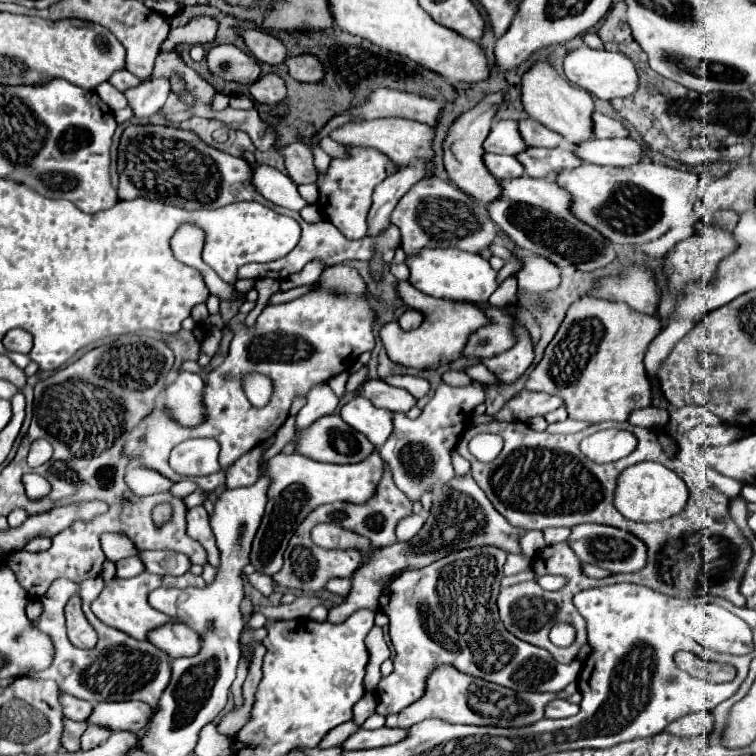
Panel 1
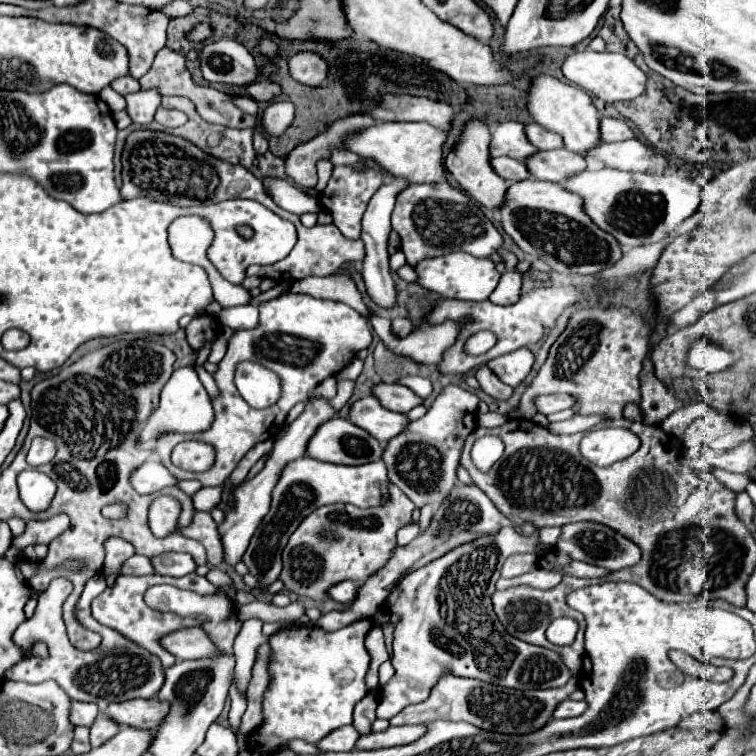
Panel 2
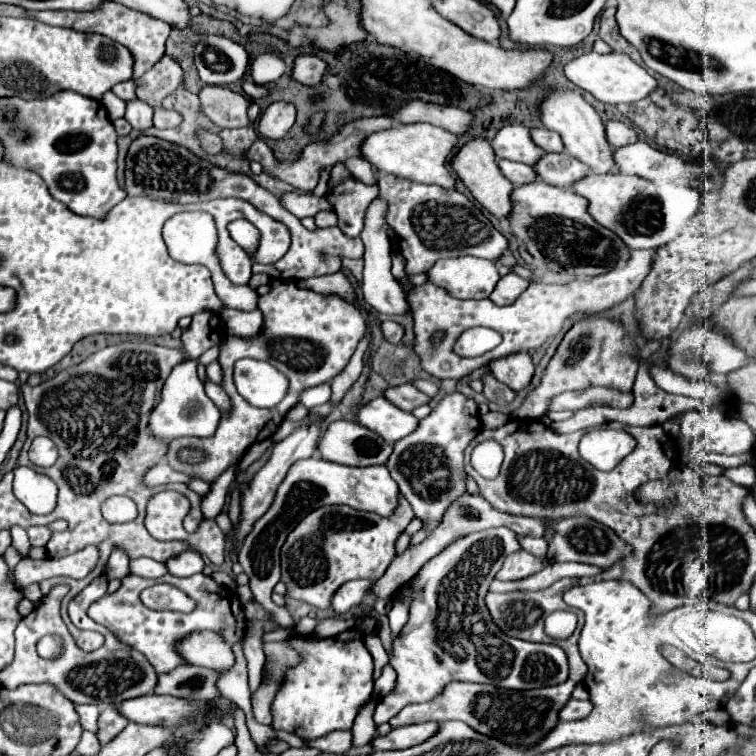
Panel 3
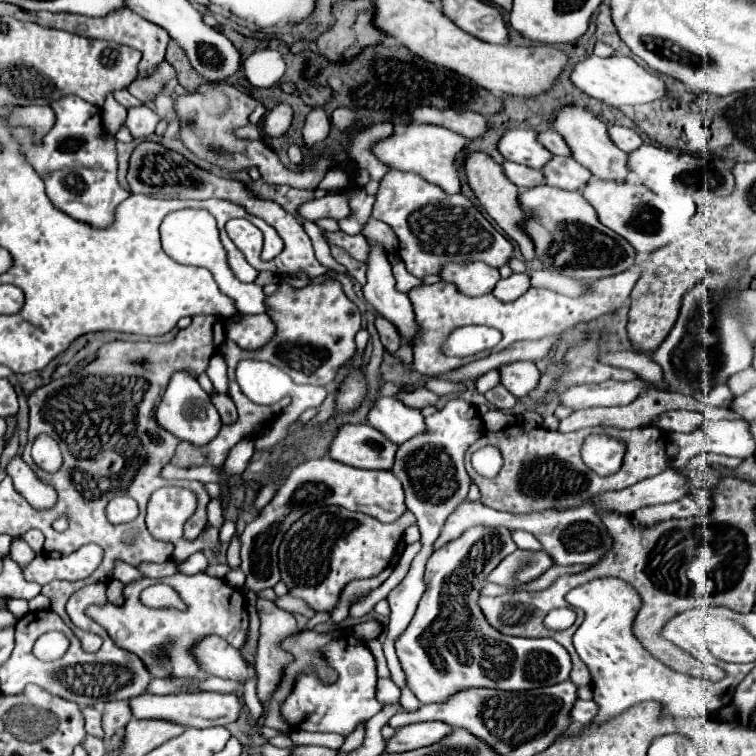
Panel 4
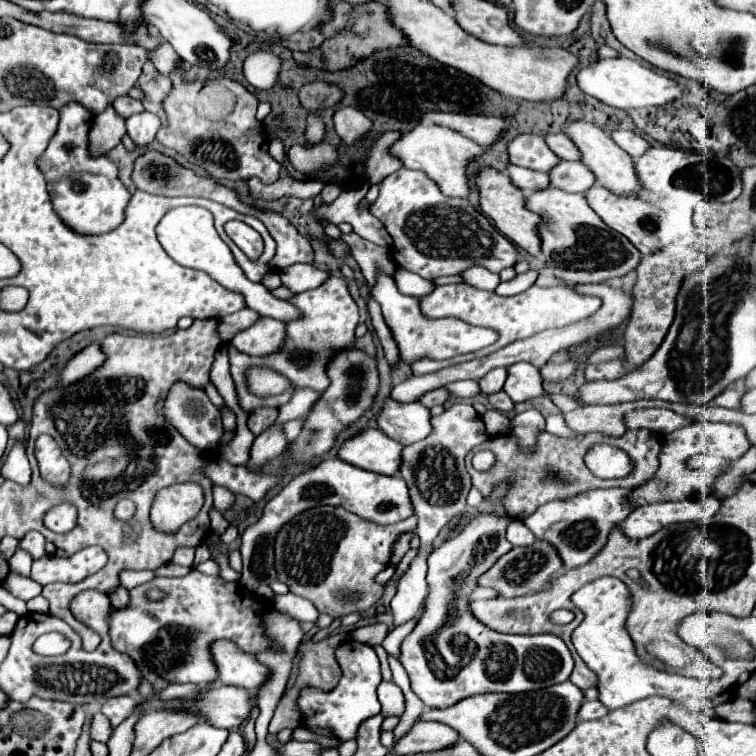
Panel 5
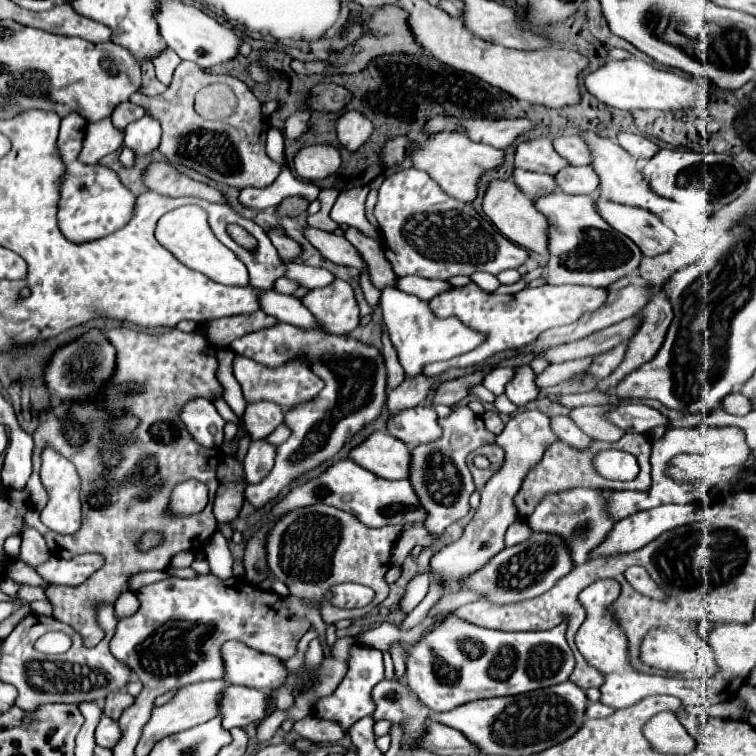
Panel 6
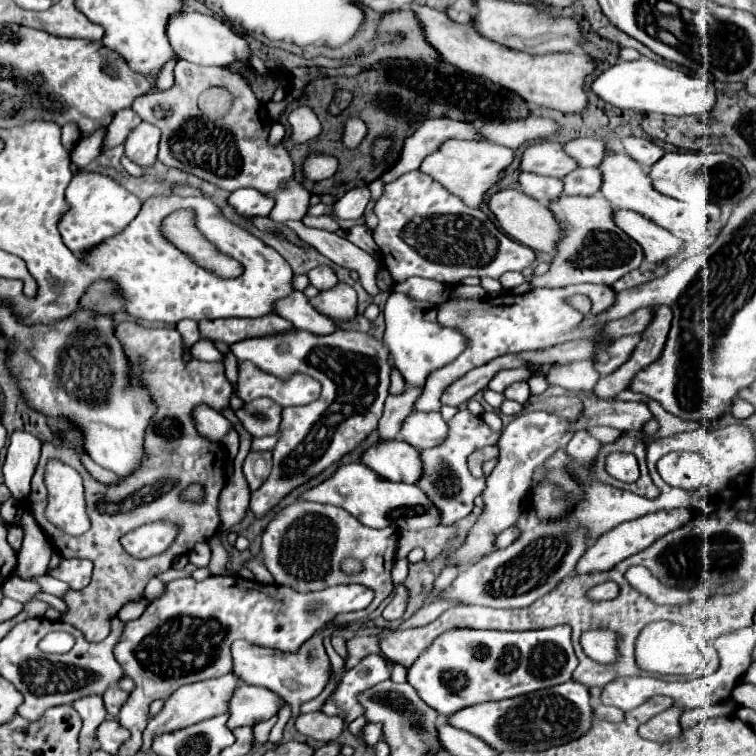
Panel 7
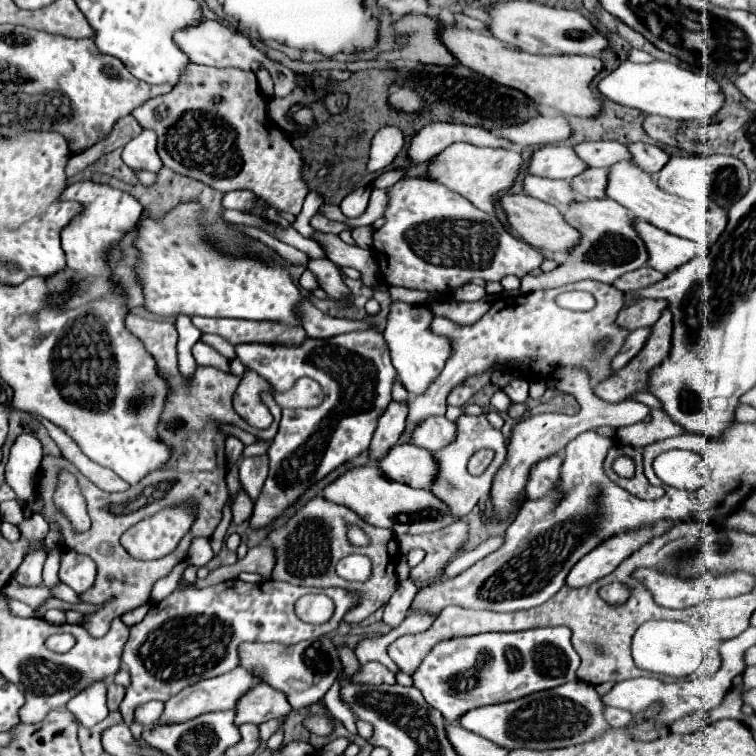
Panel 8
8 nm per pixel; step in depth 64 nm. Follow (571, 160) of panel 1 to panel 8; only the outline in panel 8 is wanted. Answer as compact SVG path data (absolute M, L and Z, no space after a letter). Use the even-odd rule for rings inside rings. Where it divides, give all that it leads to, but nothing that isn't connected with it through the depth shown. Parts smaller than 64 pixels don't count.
M586 168L580 176L570 180L570 188L582 198L604 198L604 188L608 180L606 168Z

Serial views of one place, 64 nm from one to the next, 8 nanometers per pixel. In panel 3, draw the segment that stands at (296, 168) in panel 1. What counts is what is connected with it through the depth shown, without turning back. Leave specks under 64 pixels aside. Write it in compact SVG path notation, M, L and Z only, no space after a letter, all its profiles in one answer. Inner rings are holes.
M372 116L372 118L358 118L358 120L352 120L348 124L344 124L338 134L334 134L332 138L326 138L326 140L318 140L318 142L310 142L302 152L300 156L293 161L278 162L272 154L272 150L268 148L268 144L258 138L252 148L248 150L248 158L250 160L258 160L264 170L268 170L272 176L292 184L296 190L302 190L302 192L312 192L318 184L318 172L326 166L334 166L336 162L344 162L346 158L350 156L360 156L360 152L356 152L356 148L360 146L360 140L364 140L364 136L368 136L368 132L376 132L380 128L390 128L394 122L388 118L388 116Z

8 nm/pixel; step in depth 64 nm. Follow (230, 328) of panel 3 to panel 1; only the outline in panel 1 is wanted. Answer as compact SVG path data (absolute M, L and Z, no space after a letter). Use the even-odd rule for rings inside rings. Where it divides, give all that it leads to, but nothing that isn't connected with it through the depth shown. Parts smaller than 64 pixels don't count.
M260 278L255 281L254 288L258 291L258 302L254 306L254 310L248 314L246 318L246 326L250 326L256 316L260 314L263 308L267 305L267 302L274 292L278 291L280 287L280 281L271 278Z

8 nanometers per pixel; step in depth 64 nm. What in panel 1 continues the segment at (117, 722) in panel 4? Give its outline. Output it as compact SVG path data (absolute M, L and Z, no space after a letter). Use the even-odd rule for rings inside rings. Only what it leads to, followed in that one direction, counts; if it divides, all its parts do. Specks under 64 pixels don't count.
M88 726L86 732L80 738L80 748L82 750L92 750L98 744L102 744L106 738L110 736L110 732L106 728L96 728L96 726Z

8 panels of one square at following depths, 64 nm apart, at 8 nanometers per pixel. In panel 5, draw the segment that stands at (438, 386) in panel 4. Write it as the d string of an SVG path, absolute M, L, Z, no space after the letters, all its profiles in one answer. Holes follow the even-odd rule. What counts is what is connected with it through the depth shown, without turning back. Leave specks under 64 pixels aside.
M462 380L462 382L452 382L452 384L446 384L442 386L446 390L450 390L450 394L458 396L458 398L472 398L476 394L480 394L480 388L478 388L478 382L472 382L472 380Z

